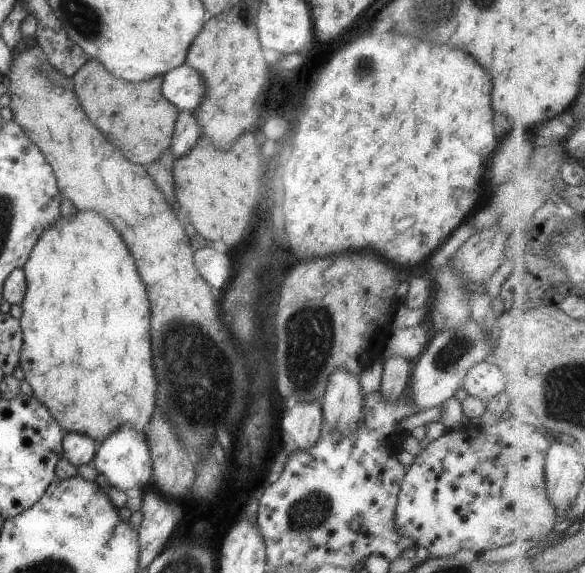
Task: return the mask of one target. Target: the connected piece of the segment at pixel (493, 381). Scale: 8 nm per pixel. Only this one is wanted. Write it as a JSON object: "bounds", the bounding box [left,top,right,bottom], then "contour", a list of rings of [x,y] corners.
{"bounds":[461,361,506,402],"contour":[[[479,361],[467,369],[461,383],[467,396],[477,396],[486,402],[506,389],[506,374],[496,364]]]}

